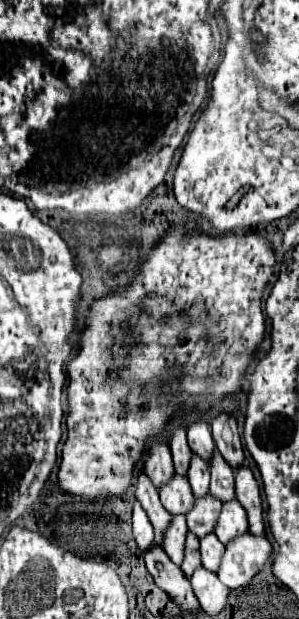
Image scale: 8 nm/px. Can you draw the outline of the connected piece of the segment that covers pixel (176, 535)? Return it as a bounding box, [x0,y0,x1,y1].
[164,516,188,566]

